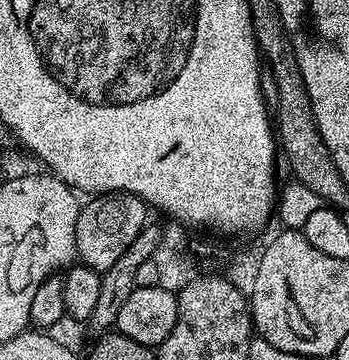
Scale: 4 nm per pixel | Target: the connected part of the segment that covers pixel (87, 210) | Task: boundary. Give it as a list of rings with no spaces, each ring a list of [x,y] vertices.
[[[100,194],[84,201],[79,207],[77,232],[75,233],[75,253],[84,266],[97,271],[113,268],[113,263],[121,257],[121,252],[137,240],[137,236],[148,225],[149,207],[132,194]]]

